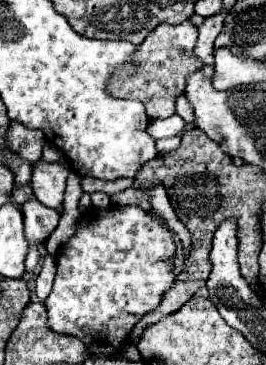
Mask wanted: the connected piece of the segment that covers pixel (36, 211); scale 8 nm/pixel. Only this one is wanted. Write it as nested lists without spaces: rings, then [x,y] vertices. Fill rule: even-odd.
[[[36,197],[28,199],[22,205],[24,215],[24,235],[28,241],[28,255],[26,255],[26,271],[34,271],[40,263],[40,247],[50,237],[50,233],[58,225],[58,211],[52,211],[38,203]]]

